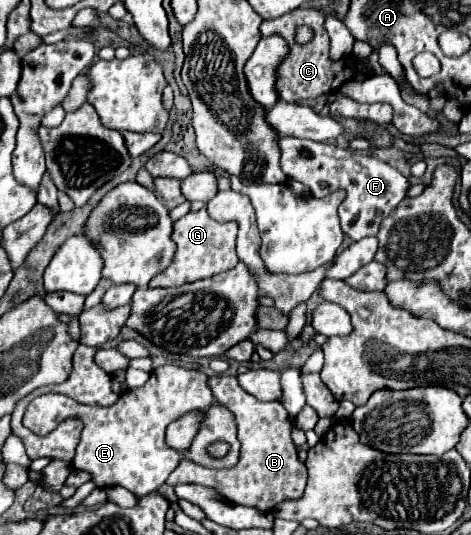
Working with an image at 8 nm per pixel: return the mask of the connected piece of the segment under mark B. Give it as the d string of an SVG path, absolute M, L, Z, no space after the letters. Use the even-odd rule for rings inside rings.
M233 373L213 375L207 379L207 385L215 397L215 403L229 409L237 423L237 437L241 443L239 461L231 469L207 469L195 465L189 459L181 459L179 467L169 475L169 485L181 483L197 483L217 489L225 499L255 507L261 511L273 511L277 503L285 499L295 499L303 495L307 483L307 467L297 457L297 447L291 441L291 425L287 421L287 411L279 401L257 401L253 395L245 393L237 385L237 377Z

